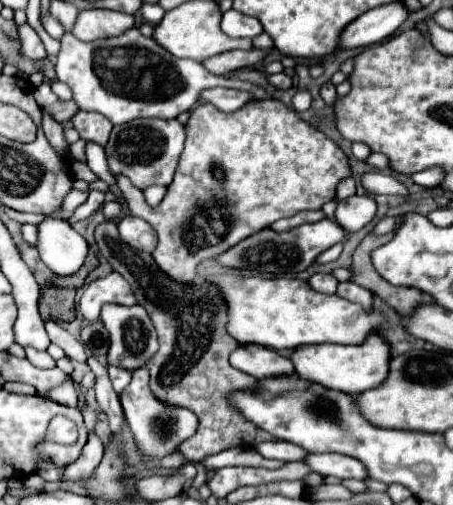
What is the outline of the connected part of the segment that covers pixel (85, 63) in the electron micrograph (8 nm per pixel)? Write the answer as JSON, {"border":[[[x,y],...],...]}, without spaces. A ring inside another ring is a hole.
{"border":[[[136,27],[116,37],[80,41],[72,33],[64,33],[62,49],[56,63],[58,81],[70,85],[74,101],[82,111],[96,111],[106,115],[114,125],[134,121],[138,117],[174,119],[182,111],[192,109],[200,91],[206,87],[228,87],[250,93],[254,99],[272,99],[256,83],[238,81],[232,77],[218,77],[192,59],[178,59],[164,51],[154,39],[144,37]]]}

